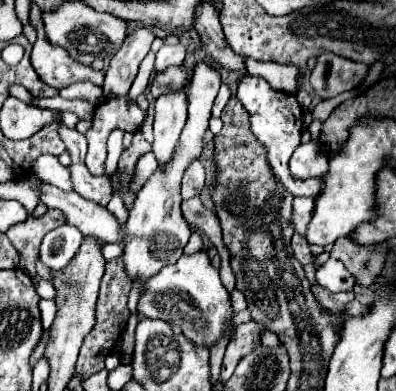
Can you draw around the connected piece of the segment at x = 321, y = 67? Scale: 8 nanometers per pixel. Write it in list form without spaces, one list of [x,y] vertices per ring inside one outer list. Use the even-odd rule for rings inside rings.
[[[320,54],[318,62],[310,74],[310,84],[314,92],[326,100],[338,96],[340,92],[356,88],[366,76],[368,66],[352,62],[336,54]]]

